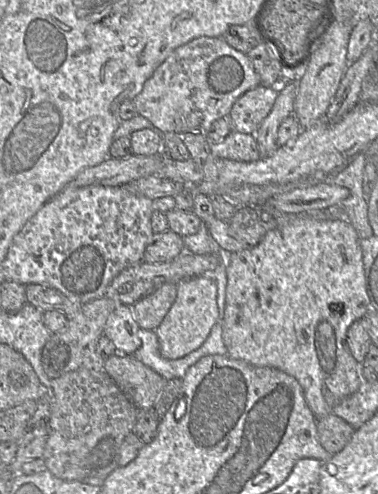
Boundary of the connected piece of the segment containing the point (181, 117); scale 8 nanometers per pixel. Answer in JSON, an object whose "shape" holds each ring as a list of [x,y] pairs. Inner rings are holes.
{"shape":[[[202,36],[176,48],[145,81],[142,91],[132,102],[137,113],[148,119],[161,134],[206,133],[214,121],[229,116],[237,98],[259,85],[260,77],[246,54],[231,47],[221,37]]]}

